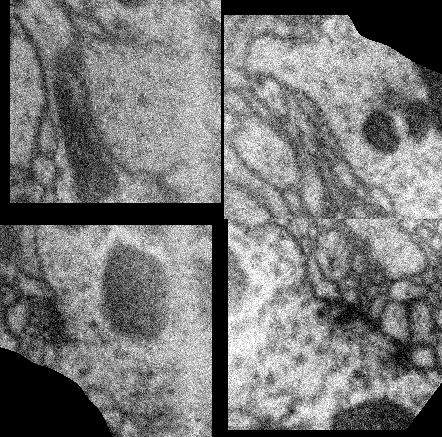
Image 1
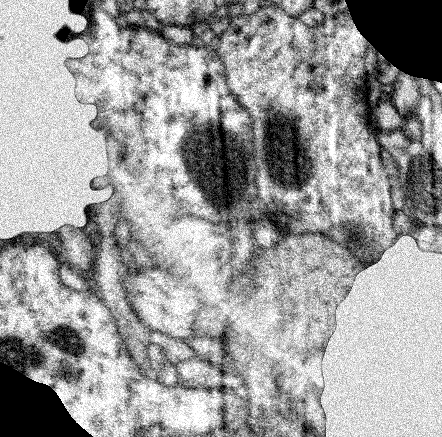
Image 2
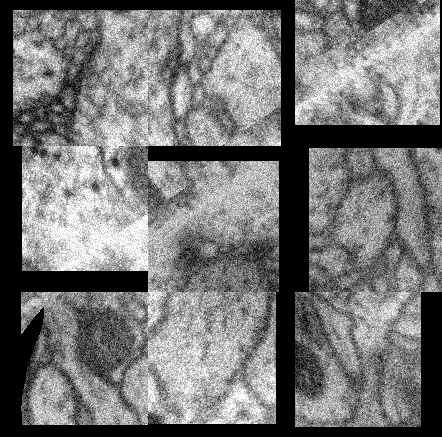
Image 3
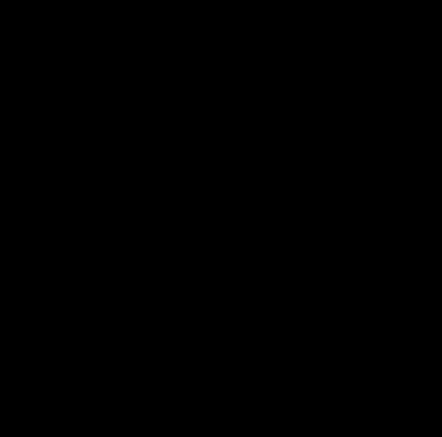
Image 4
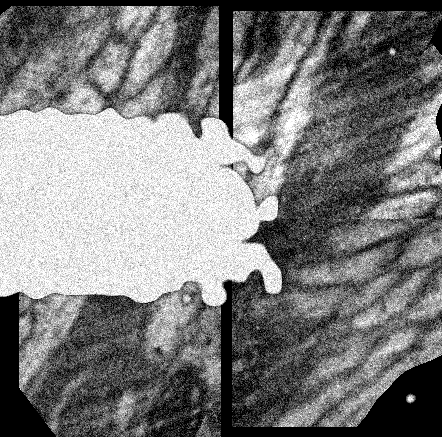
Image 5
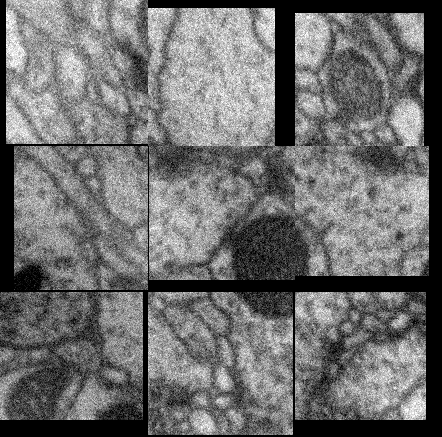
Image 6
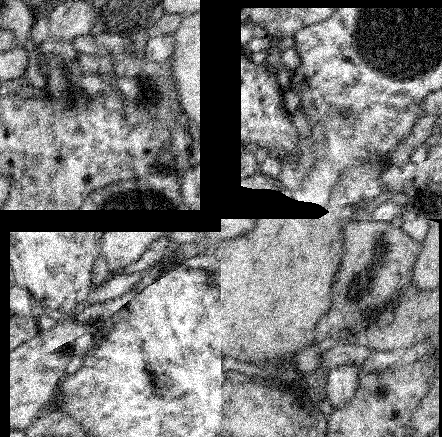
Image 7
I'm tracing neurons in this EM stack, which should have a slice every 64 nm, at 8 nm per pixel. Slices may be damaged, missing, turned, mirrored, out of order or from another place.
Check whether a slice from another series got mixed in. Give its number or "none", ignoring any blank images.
5

